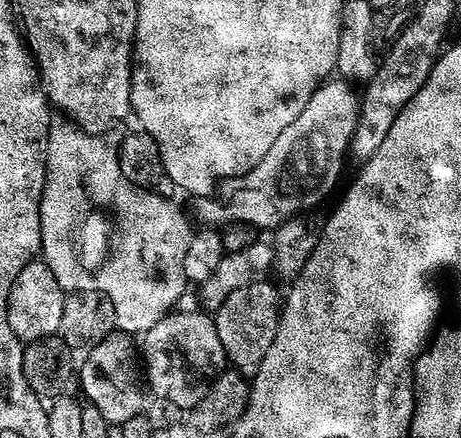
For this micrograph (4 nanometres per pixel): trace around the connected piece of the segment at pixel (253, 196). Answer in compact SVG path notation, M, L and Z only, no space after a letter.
M339 78L321 83L302 114L289 120L254 167L223 181L213 195L195 197L191 215L196 215L204 226L247 224L256 230L275 230L287 220L303 217L303 212L318 207L335 190L344 156L346 160L352 147L360 106L351 90L351 85Z

